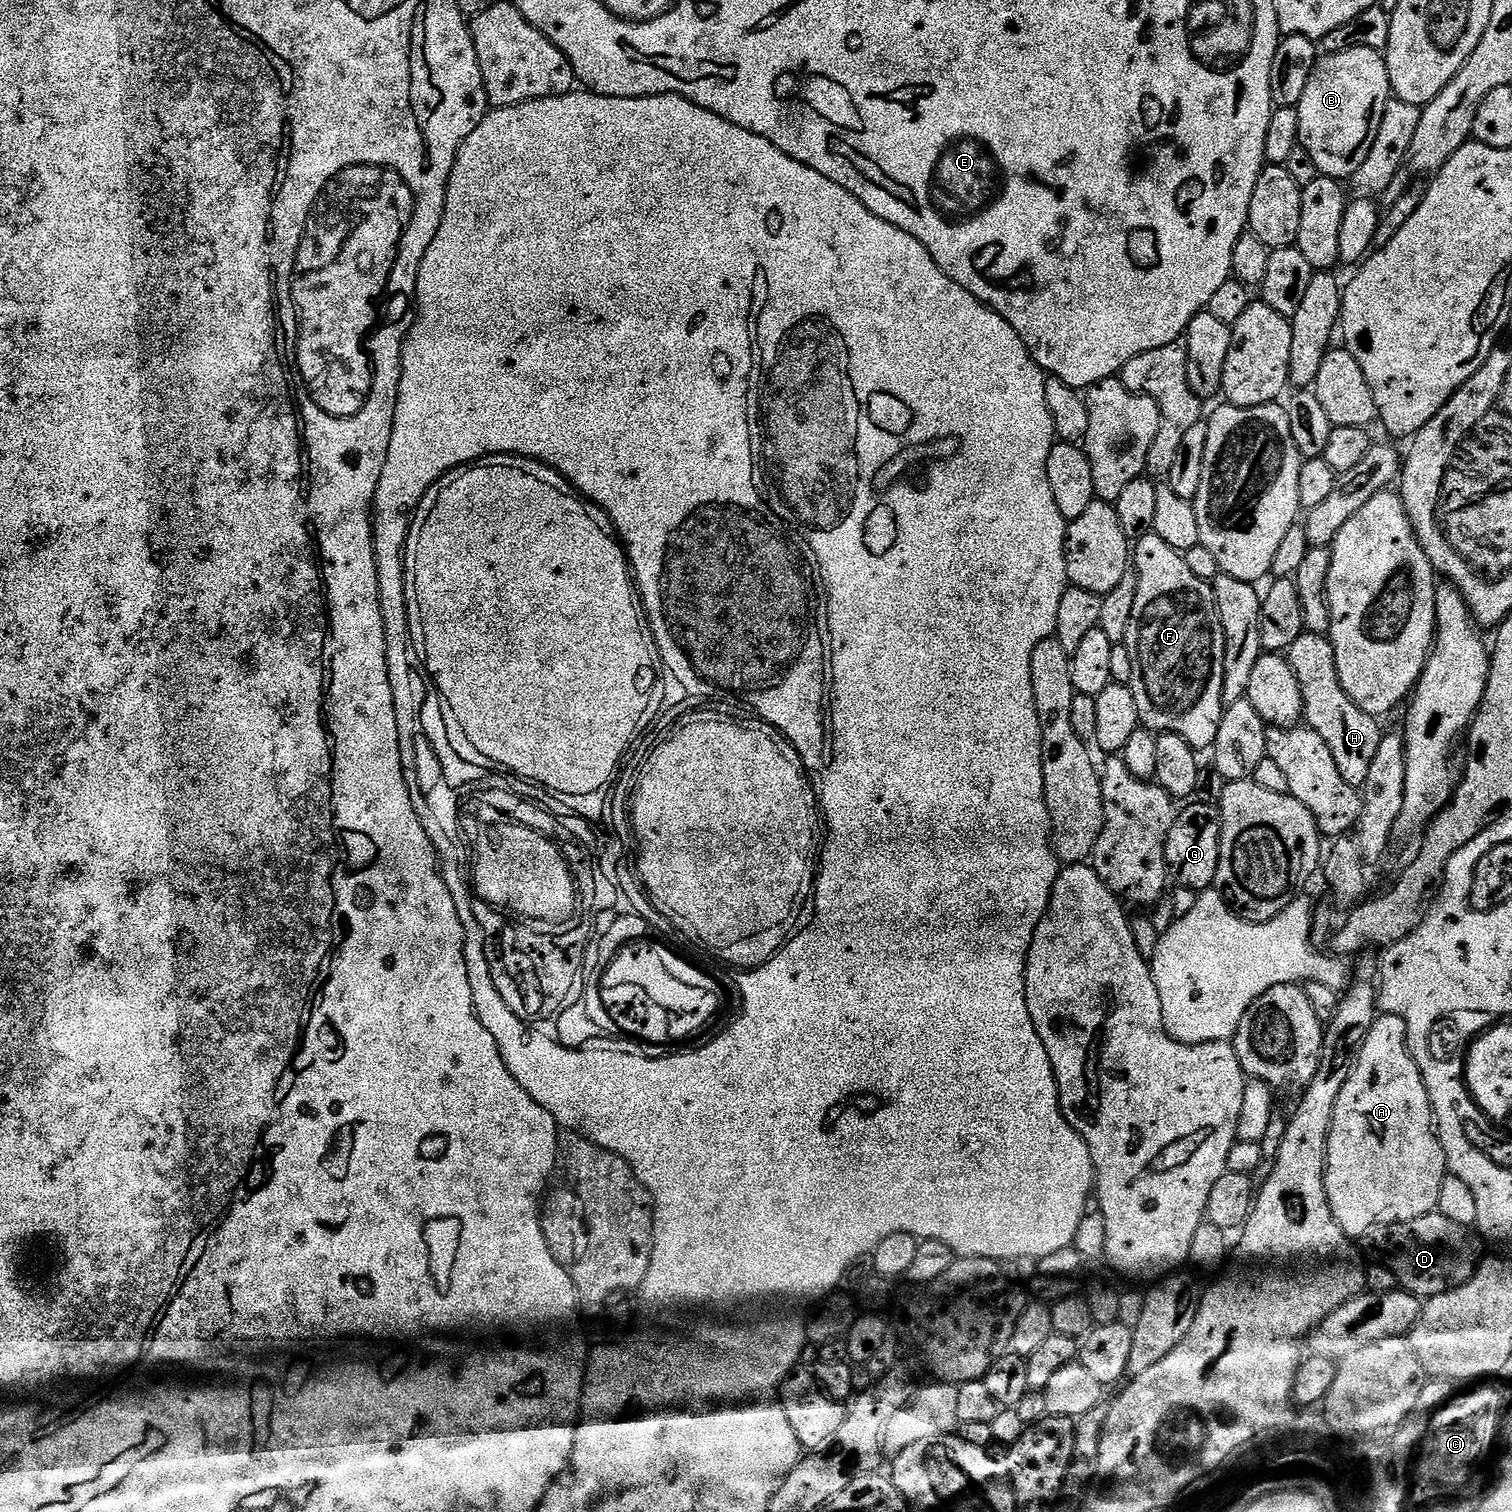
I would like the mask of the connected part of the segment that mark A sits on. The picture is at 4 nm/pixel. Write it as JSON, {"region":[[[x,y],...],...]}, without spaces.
{"region":[[[1381,1013],[1360,1045],[1352,1072],[1334,1106],[1324,1166],[1324,1185],[1330,1210],[1349,1238],[1363,1238],[1374,1228],[1405,1224],[1437,1211],[1438,1193],[1447,1175],[1448,1163],[1434,1131],[1428,1091],[1412,1049],[1408,1047],[1408,1027],[1401,1016]]]}

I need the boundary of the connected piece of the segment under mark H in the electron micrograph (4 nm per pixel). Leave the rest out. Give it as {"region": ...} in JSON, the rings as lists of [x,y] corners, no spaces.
{"region":[[[1305,631],[1298,642],[1288,648],[1286,659],[1300,683],[1303,719],[1307,727],[1314,729],[1322,737],[1322,742],[1330,746],[1330,754],[1334,754],[1342,778],[1346,778],[1352,788],[1363,789],[1366,774],[1370,774],[1370,762],[1374,762],[1374,754],[1380,745],[1381,721],[1366,714],[1348,697],[1346,690],[1342,690],[1334,646],[1328,636]]]}

